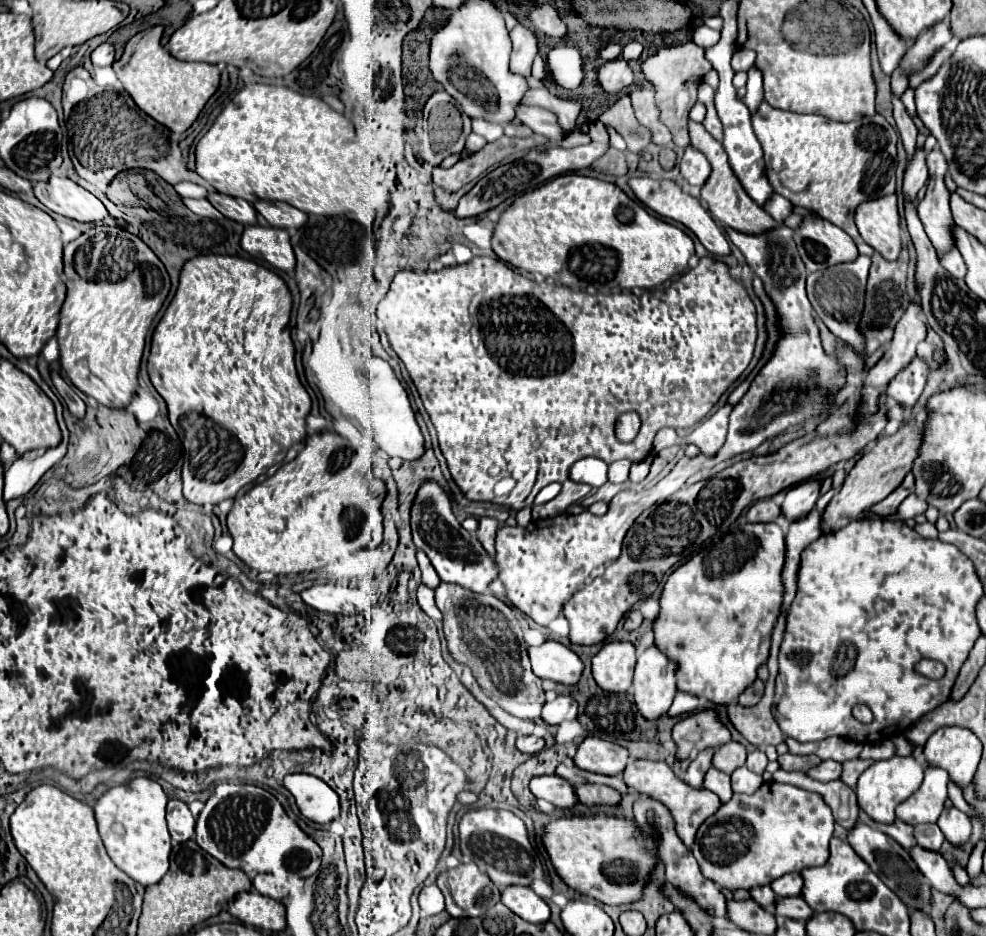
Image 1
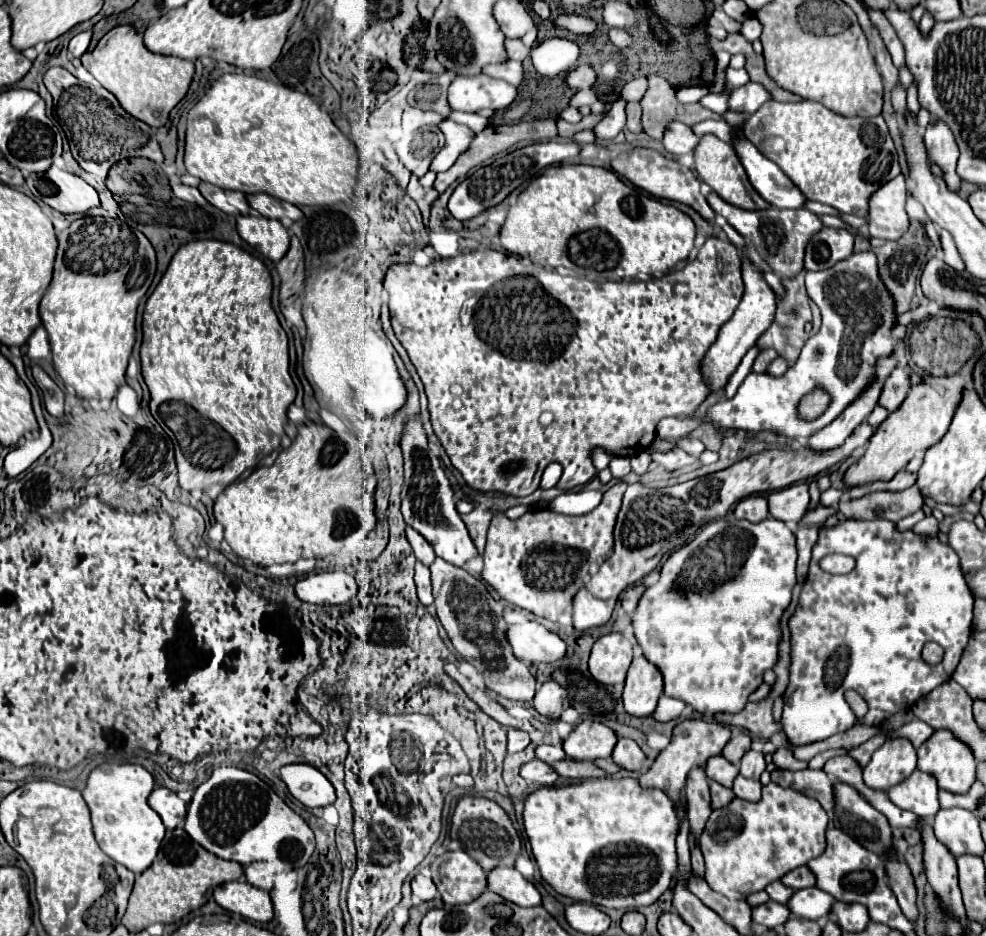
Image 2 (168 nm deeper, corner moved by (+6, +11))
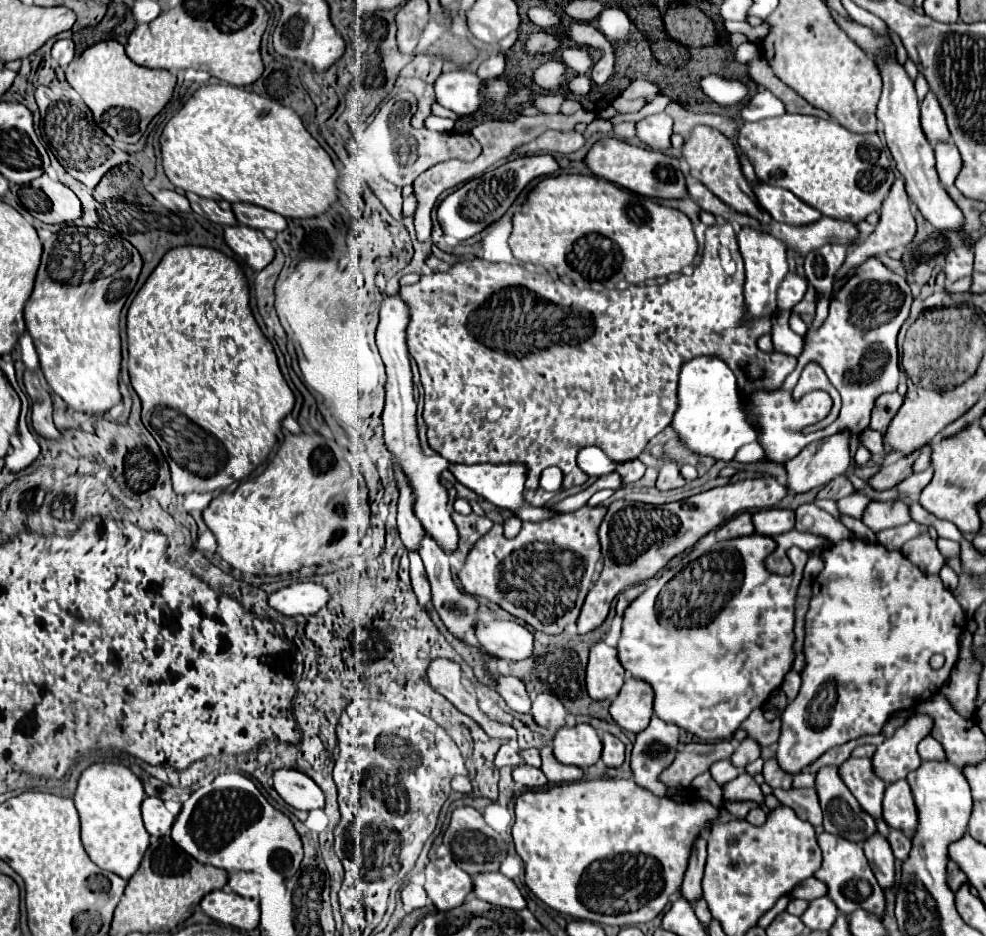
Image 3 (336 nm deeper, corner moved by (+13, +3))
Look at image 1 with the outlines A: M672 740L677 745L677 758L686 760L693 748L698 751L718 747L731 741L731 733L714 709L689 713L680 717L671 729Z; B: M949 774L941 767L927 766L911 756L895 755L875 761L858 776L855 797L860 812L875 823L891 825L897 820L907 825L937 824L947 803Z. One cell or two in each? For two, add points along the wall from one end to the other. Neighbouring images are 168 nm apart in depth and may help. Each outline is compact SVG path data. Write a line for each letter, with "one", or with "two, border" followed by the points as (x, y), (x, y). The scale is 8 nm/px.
A: one
B: two, border (923, 761), (922, 780), (915, 791), (894, 811), (897, 819)

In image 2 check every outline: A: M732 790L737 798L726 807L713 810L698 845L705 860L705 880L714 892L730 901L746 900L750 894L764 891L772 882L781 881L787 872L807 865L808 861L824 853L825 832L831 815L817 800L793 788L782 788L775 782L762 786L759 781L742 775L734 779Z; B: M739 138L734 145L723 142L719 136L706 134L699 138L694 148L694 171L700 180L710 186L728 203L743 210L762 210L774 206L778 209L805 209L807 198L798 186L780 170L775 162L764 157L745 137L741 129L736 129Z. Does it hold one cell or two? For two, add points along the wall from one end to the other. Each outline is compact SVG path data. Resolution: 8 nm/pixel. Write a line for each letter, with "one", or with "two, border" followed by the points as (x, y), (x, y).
A: two, border (763, 786), (758, 800), (749, 801), (737, 797)
B: two, border (733, 145), (748, 182), (771, 205)

